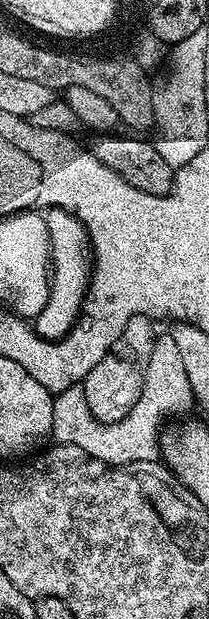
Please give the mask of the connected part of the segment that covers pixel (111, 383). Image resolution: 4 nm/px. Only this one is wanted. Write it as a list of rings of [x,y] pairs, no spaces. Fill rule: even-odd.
[[[131,316],[113,348],[106,353],[97,367],[89,372],[83,383],[83,394],[94,418],[106,424],[119,421],[135,406],[144,386],[147,365],[157,337],[154,319]]]

